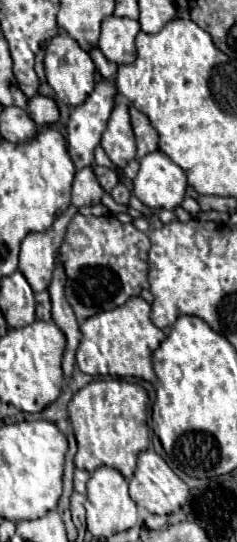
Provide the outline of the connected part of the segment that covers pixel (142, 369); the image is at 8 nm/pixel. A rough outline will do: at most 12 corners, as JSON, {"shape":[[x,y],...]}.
{"shape":[[141,296],[87,318],[77,348],[91,376],[155,384],[165,332]]}

